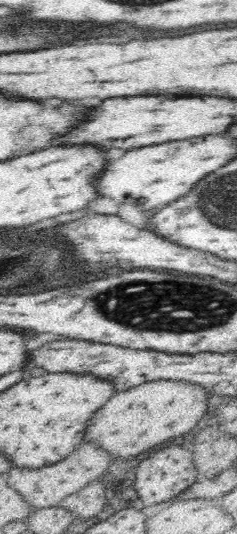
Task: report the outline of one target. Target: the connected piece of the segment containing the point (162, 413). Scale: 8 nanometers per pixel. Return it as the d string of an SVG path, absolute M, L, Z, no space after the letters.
M156 381L140 387L116 393L96 417L90 419L86 429L86 441L96 443L118 459L128 459L130 453L142 453L154 445L160 445L172 437L188 433L198 425L208 407L208 395L200 385L186 381Z

